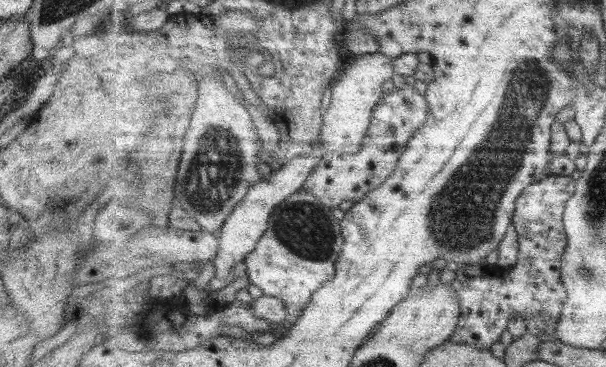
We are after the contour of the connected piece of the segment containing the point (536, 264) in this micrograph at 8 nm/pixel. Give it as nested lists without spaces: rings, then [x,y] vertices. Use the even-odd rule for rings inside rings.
[[[568,175],[550,176],[527,187],[516,201],[512,224],[520,235],[520,250],[517,263],[511,270],[471,263],[454,271],[456,278],[449,286],[460,297],[462,317],[451,337],[452,342],[489,350],[508,329],[513,314],[525,316],[528,331],[533,335],[541,330],[551,334],[557,330],[568,300],[566,284],[562,280],[562,264],[568,246],[564,215],[568,201],[577,191],[577,180]]]

